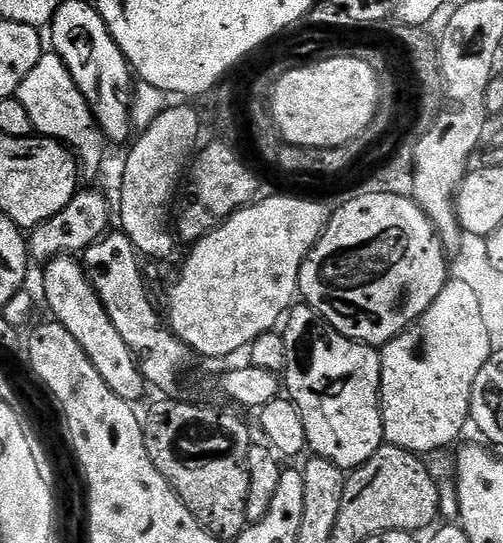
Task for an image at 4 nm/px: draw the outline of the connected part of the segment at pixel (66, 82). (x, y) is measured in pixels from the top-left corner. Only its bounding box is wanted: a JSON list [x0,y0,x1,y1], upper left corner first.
[16,52,107,175]

